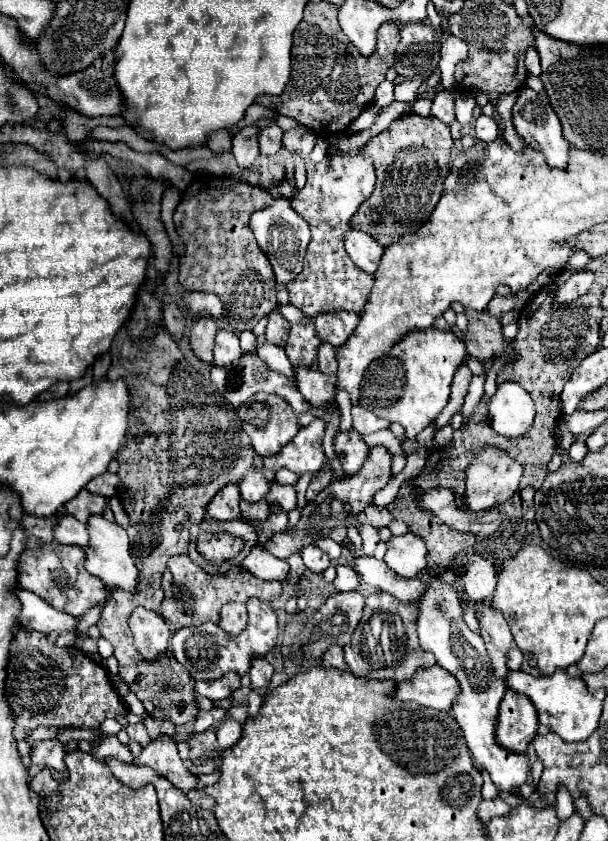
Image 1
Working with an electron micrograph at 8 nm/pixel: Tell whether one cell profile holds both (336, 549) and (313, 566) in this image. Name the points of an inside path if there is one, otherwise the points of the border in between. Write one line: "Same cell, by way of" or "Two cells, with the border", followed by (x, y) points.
Two cells, with the border (313, 543), (315, 544), (315, 546), (318, 546), (323, 552), (325, 552), (325, 554), (327, 554), (327, 556), (332, 560)

